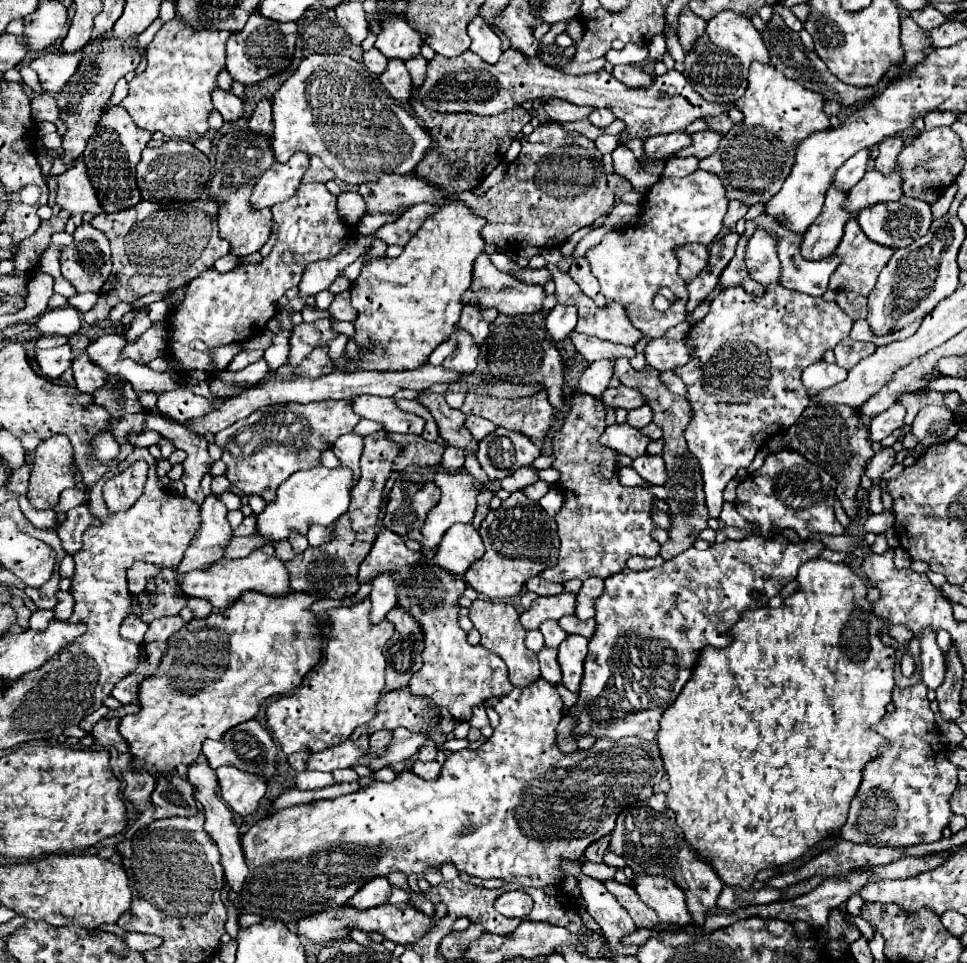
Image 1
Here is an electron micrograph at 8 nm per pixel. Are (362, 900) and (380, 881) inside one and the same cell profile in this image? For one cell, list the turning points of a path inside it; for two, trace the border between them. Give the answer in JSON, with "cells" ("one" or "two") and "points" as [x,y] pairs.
{"cells":"one","points":[[370,891]]}

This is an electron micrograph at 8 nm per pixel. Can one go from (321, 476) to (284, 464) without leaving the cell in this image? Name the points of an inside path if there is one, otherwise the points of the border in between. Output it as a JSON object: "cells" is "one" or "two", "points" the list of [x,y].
{"cells":"two","points":[[267,504],[275,501],[277,489],[292,474],[315,468],[321,464]]}

